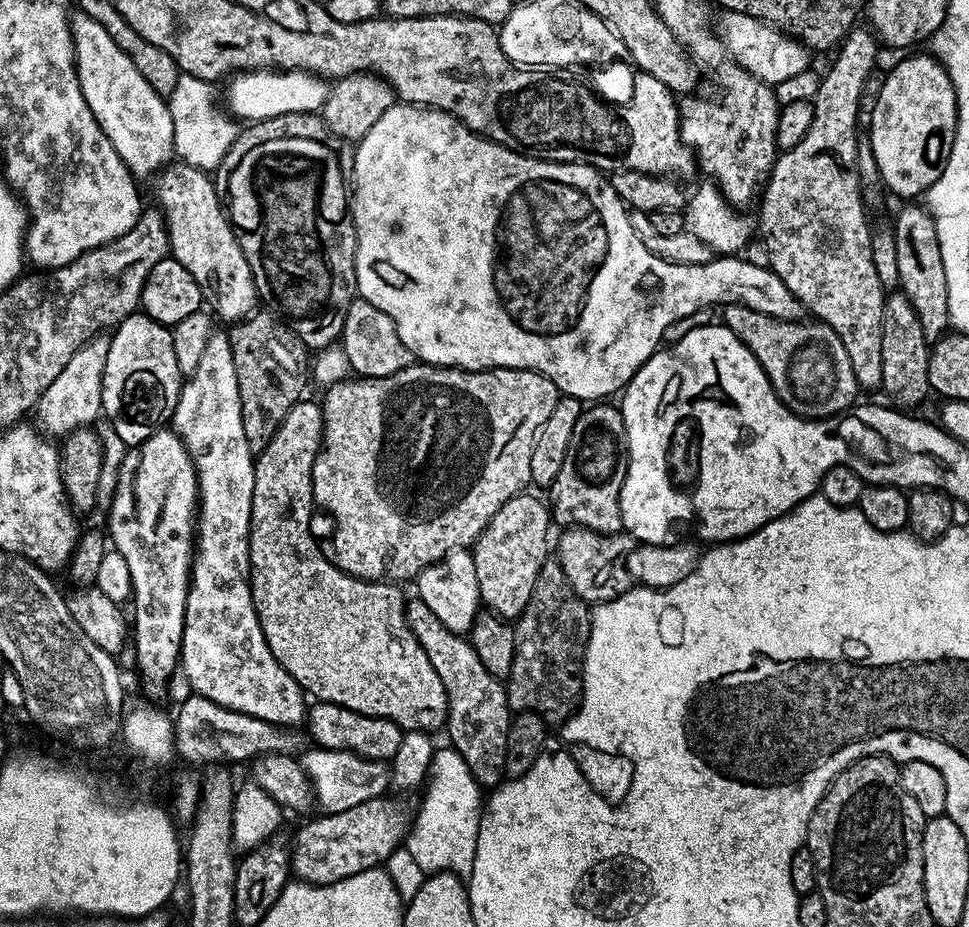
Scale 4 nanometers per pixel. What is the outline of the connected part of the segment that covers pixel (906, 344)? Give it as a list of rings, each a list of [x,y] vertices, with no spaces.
[[[896,290],[884,301],[882,314],[882,382],[880,388],[900,410],[916,410],[930,396],[930,342],[922,334],[922,322],[910,306],[910,298]]]

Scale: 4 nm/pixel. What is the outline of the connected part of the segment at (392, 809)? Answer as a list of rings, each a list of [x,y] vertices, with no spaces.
[[[375,796],[370,802],[362,802],[351,810],[321,815],[321,820],[308,820],[290,840],[290,872],[297,881],[306,884],[333,884],[342,878],[362,874],[371,868],[384,866],[396,848],[405,843],[410,831],[410,808],[400,800],[388,800]]]

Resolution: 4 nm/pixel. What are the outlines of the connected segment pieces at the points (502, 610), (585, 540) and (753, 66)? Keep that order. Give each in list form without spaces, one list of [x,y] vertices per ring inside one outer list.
[[[521,494],[506,501],[502,510],[490,518],[471,549],[474,571],[478,573],[481,605],[509,622],[515,622],[522,610],[526,610],[526,602],[530,602],[534,581],[538,578],[538,570],[542,570],[542,562],[550,556],[549,505],[545,501],[543,504],[536,496],[528,495]]]
[[[575,526],[565,527],[561,532],[564,533],[557,544],[555,541],[554,552],[574,594],[578,594],[586,602],[598,605],[603,604],[605,600],[613,600],[626,594],[628,589],[633,587],[633,578],[626,570],[626,558],[634,547],[634,541],[627,532],[604,536],[601,532],[591,532],[588,528]]]
[[[748,10],[742,12],[724,12],[715,17],[714,31],[724,45],[724,51],[735,63],[745,68],[752,76],[756,76],[764,84],[777,86],[800,76],[808,68],[809,49],[799,40],[793,40],[785,32],[767,24]]]

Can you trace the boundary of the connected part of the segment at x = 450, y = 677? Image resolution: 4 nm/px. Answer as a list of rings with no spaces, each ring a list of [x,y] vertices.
[[[418,598],[409,599],[404,605],[404,613],[414,638],[418,638],[422,650],[426,650],[426,658],[430,658],[430,662],[434,666],[434,674],[438,674],[438,678],[442,678],[442,686],[448,695],[446,733],[448,732],[449,738],[452,739],[449,740],[451,747],[455,748],[458,754],[462,754],[466,766],[470,766],[476,783],[480,785],[481,789],[495,789],[505,779],[506,734],[509,726],[512,725],[513,718],[513,713],[508,707],[508,693],[505,685],[494,679],[490,670],[486,670],[486,666],[482,666],[478,654],[474,654],[471,644],[461,633],[446,630],[446,626],[442,626],[442,622],[438,622],[438,617],[430,611],[430,606],[426,606],[426,602],[422,602]]]

